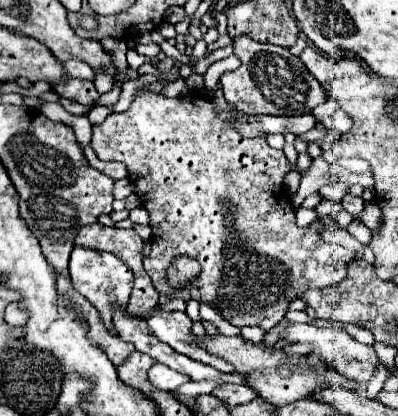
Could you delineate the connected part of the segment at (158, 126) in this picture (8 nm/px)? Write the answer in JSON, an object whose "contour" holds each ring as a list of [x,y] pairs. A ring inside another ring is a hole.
{"contour":[[[138,89],[136,95],[134,95],[134,101],[130,105],[128,111],[120,113],[120,115],[108,115],[108,119],[102,123],[102,125],[96,125],[94,127],[94,135],[92,135],[92,147],[98,155],[98,159],[102,161],[120,161],[126,165],[128,169],[128,179],[132,181],[134,189],[136,189],[136,195],[140,197],[142,205],[146,207],[148,215],[150,215],[150,227],[152,227],[152,251],[148,257],[144,257],[144,269],[146,273],[150,275],[154,287],[160,291],[160,293],[166,293],[170,299],[182,299],[186,301],[190,295],[186,295],[188,289],[184,291],[174,291],[172,287],[168,287],[168,281],[166,281],[166,267],[170,265],[170,261],[176,257],[176,255],[188,255],[188,257],[194,257],[194,259],[200,259],[200,265],[202,265],[202,273],[200,277],[194,281],[192,287],[196,287],[196,301],[198,303],[210,303],[222,319],[226,319],[230,325],[236,325],[236,327],[246,327],[246,325],[256,325],[256,327],[262,327],[266,331],[270,331],[278,321],[284,319],[286,311],[288,311],[288,305],[290,301],[302,297],[304,291],[308,289],[326,289],[326,287],[332,287],[340,281],[346,279],[346,267],[348,263],[354,259],[354,251],[346,249],[346,247],[340,247],[340,245],[328,245],[326,239],[322,237],[322,231],[326,231],[326,223],[322,223],[320,219],[316,219],[312,225],[308,227],[298,227],[296,225],[296,211],[290,203],[290,197],[288,197],[288,191],[284,189],[284,177],[292,171],[292,165],[288,163],[284,151],[278,151],[278,149],[272,149],[268,143],[266,143],[266,137],[260,135],[260,137],[254,137],[254,139],[244,139],[240,137],[238,131],[234,131],[226,121],[218,119],[216,117],[216,109],[214,105],[202,97],[202,95],[186,95],[186,97],[176,97],[176,99],[170,99],[170,97],[164,97],[164,95],[158,95],[158,93],[152,93],[152,91],[144,91],[144,89]],[[252,229],[258,233],[256,239],[248,239],[246,237],[246,231]]]}

